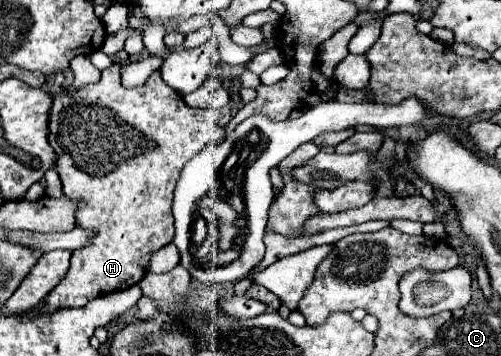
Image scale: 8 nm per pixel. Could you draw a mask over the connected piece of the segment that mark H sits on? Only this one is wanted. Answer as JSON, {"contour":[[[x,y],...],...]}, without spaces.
{"contour":[[[119,63],[105,69],[97,83],[83,85],[77,91],[63,89],[59,95],[53,95],[47,141],[57,155],[55,169],[63,183],[65,197],[83,201],[77,211],[77,225],[89,229],[93,237],[89,245],[73,251],[67,277],[45,299],[47,311],[55,311],[55,307],[85,307],[89,301],[127,289],[145,277],[151,255],[173,241],[173,191],[185,163],[203,145],[205,119],[207,113],[189,107],[183,97],[161,79],[159,71],[153,73],[145,85],[125,89],[119,81]]]}

